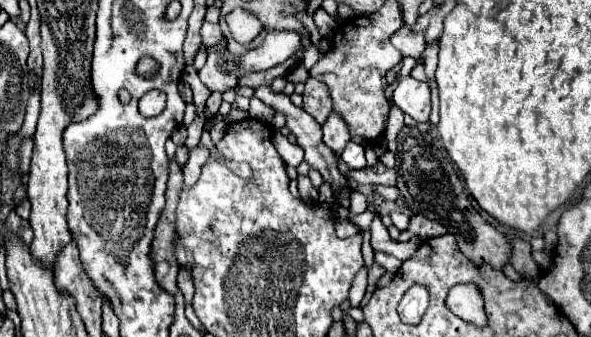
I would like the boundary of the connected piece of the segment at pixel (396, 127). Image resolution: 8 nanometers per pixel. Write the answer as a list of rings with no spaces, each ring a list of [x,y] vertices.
[[[390,103],[389,121],[386,127],[385,138],[387,150],[395,153],[397,151],[397,138],[405,126],[404,113],[393,103]]]

